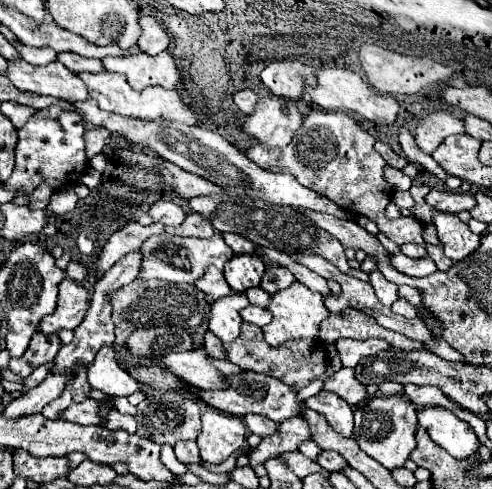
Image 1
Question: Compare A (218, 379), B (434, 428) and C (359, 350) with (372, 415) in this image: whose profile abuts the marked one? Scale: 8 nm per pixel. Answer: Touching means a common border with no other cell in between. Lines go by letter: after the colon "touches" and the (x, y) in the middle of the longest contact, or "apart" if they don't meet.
A: apart
B: touches (417, 419)
C: apart

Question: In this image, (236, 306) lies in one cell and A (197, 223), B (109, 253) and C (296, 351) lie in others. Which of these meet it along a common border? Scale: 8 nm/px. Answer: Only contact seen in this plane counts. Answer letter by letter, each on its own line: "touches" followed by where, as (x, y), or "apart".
A: apart
B: apart
C: touches (237, 337)

